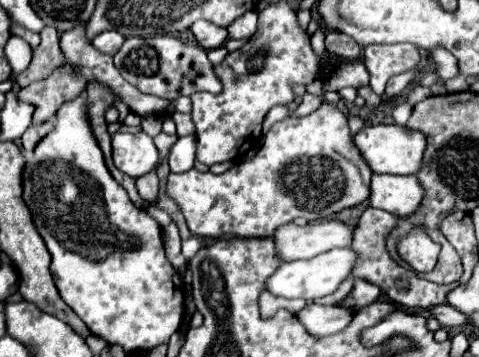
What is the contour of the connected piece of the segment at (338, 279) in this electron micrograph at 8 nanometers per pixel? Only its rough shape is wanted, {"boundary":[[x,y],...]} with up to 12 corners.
{"boundary":[[332,249],[284,263],[268,291],[314,301],[350,277],[358,255]]}

